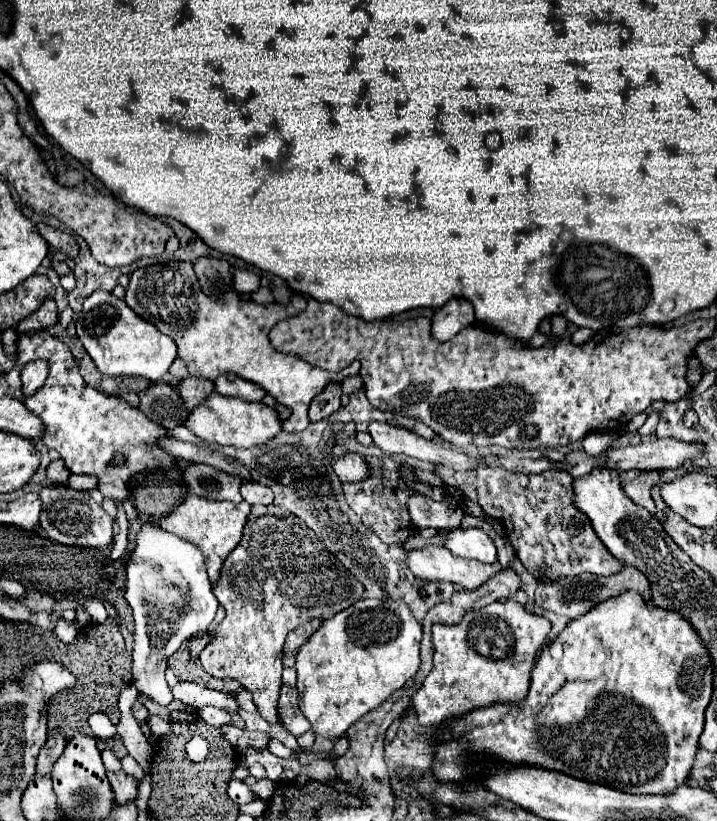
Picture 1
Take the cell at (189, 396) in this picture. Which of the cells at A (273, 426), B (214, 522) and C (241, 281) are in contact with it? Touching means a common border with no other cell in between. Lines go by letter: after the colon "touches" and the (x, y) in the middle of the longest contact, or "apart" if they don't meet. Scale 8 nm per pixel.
A: touches (203, 401)
B: apart
C: apart

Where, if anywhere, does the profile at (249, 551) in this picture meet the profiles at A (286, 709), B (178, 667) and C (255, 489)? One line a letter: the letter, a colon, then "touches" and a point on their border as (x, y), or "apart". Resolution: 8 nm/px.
A: touches (276, 704)
B: touches (217, 677)
C: touches (261, 504)

